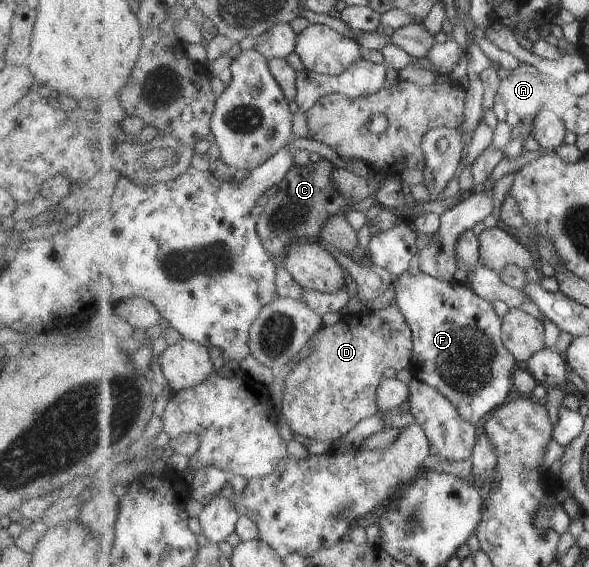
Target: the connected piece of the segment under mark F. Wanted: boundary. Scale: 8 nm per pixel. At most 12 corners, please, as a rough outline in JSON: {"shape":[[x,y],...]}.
{"shape":[[410,268],[394,301],[412,376],[482,426],[514,390],[503,317]]}

